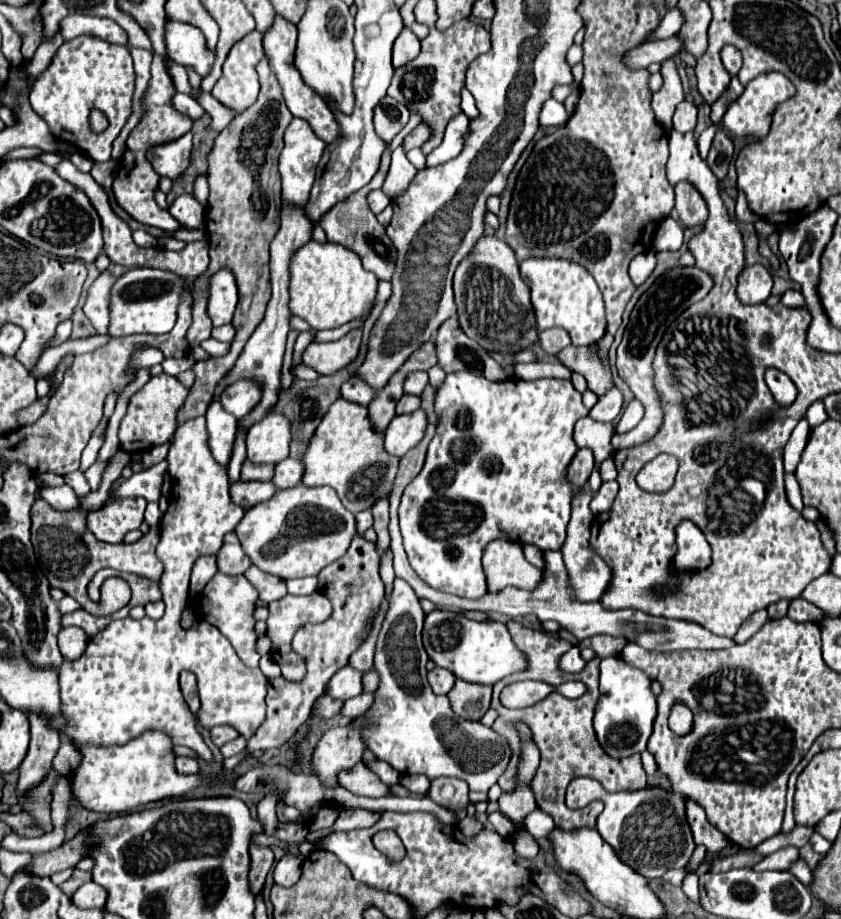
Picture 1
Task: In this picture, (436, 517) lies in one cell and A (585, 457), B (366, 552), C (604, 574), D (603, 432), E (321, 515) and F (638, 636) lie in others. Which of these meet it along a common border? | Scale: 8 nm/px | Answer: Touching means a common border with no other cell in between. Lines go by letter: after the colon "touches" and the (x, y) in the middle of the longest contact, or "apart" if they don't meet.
A: touches (568, 468)
B: apart
C: touches (568, 520)
D: touches (573, 431)
E: apart
F: touches (553, 550)

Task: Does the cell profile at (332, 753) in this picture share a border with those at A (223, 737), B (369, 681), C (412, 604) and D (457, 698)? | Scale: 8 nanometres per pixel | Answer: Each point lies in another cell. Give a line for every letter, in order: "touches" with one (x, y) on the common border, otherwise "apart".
A: apart
B: apart
C: touches (364, 739)
D: apart

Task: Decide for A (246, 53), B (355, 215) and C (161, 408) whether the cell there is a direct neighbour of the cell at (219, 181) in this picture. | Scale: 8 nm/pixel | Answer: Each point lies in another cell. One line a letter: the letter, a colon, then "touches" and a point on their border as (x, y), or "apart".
A: touches (259, 86)
B: apart
C: touches (181, 407)

